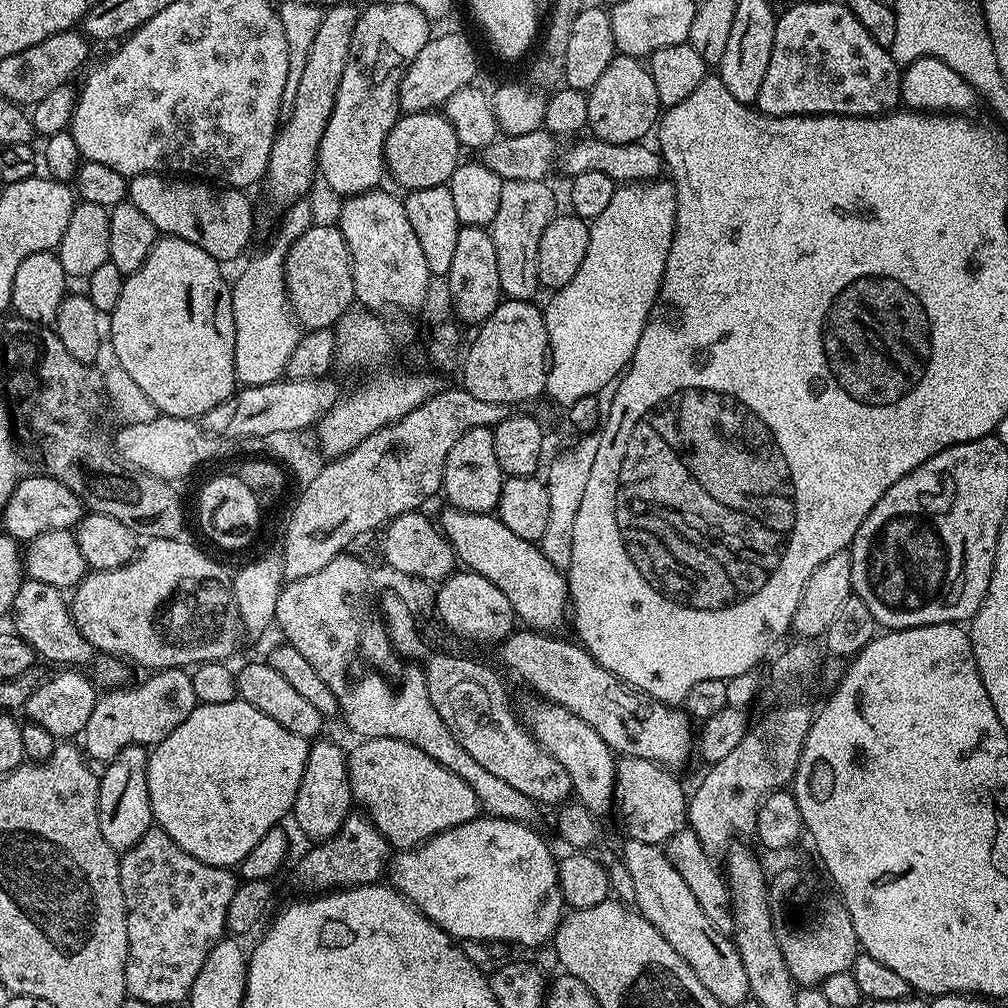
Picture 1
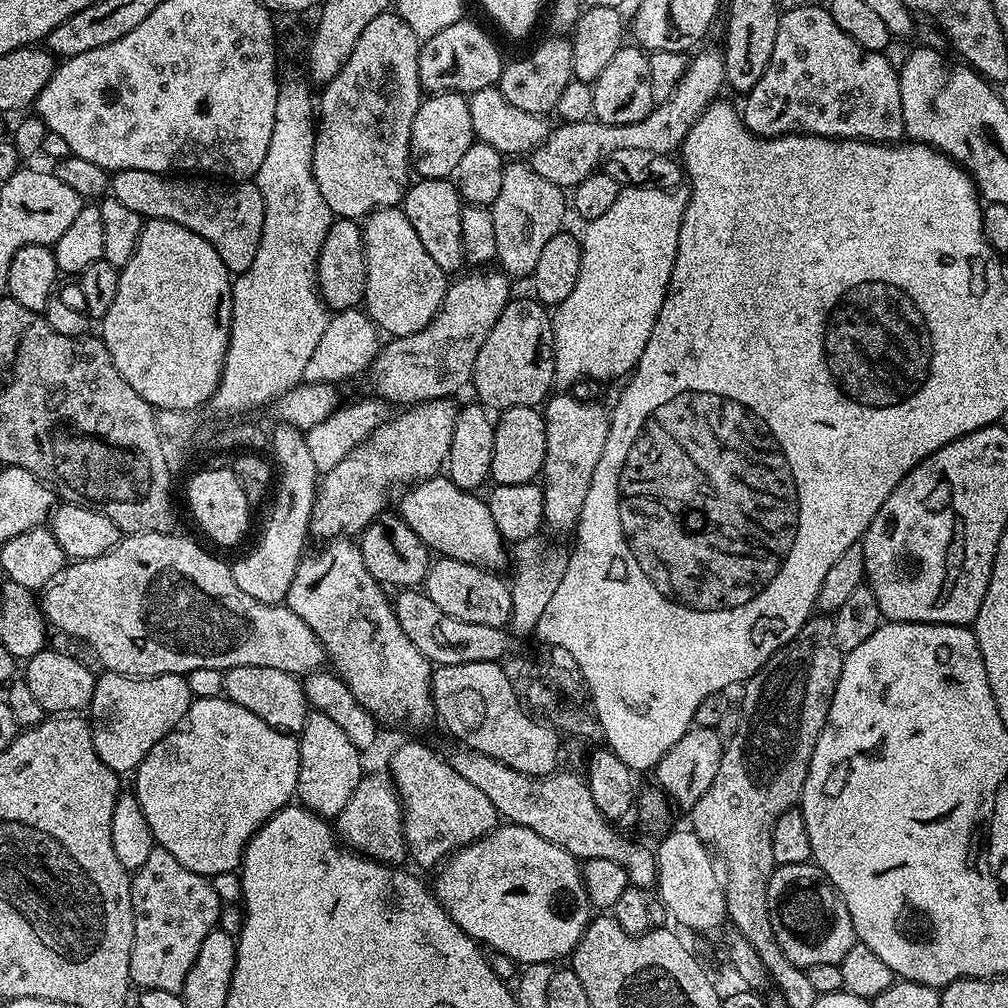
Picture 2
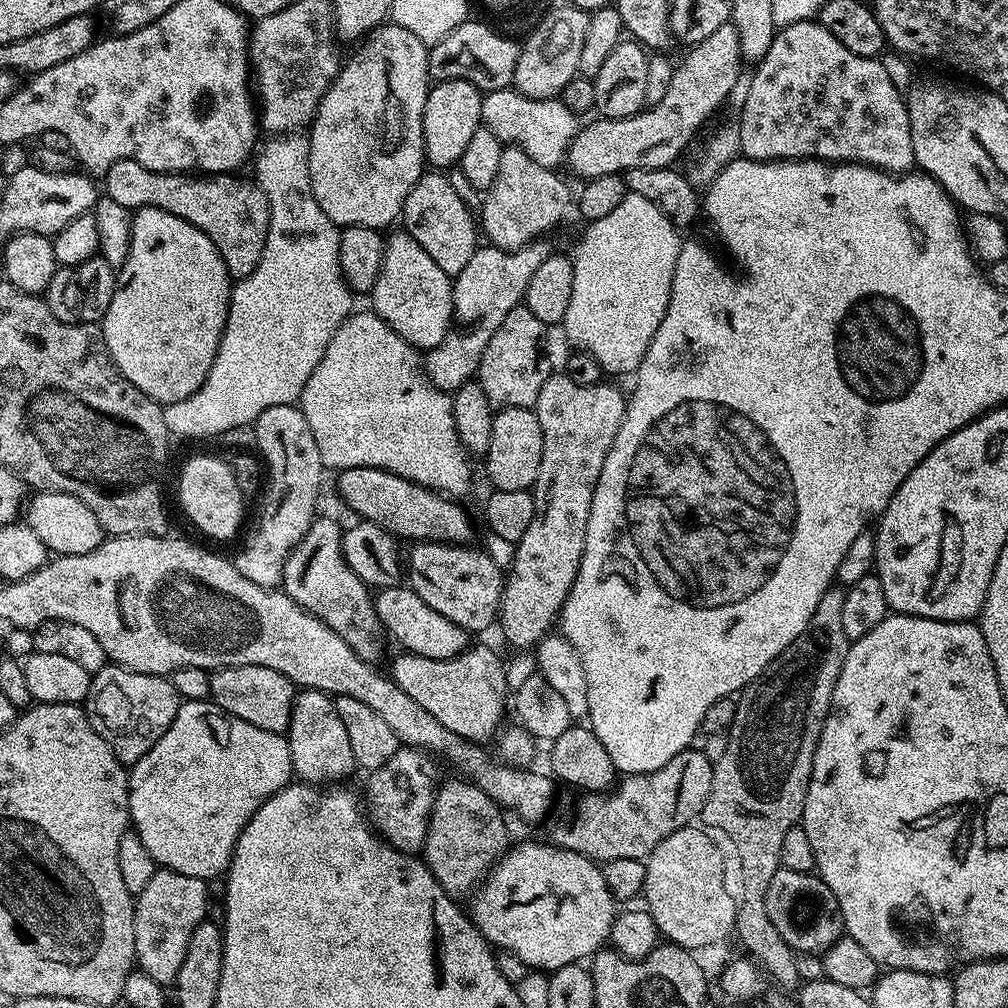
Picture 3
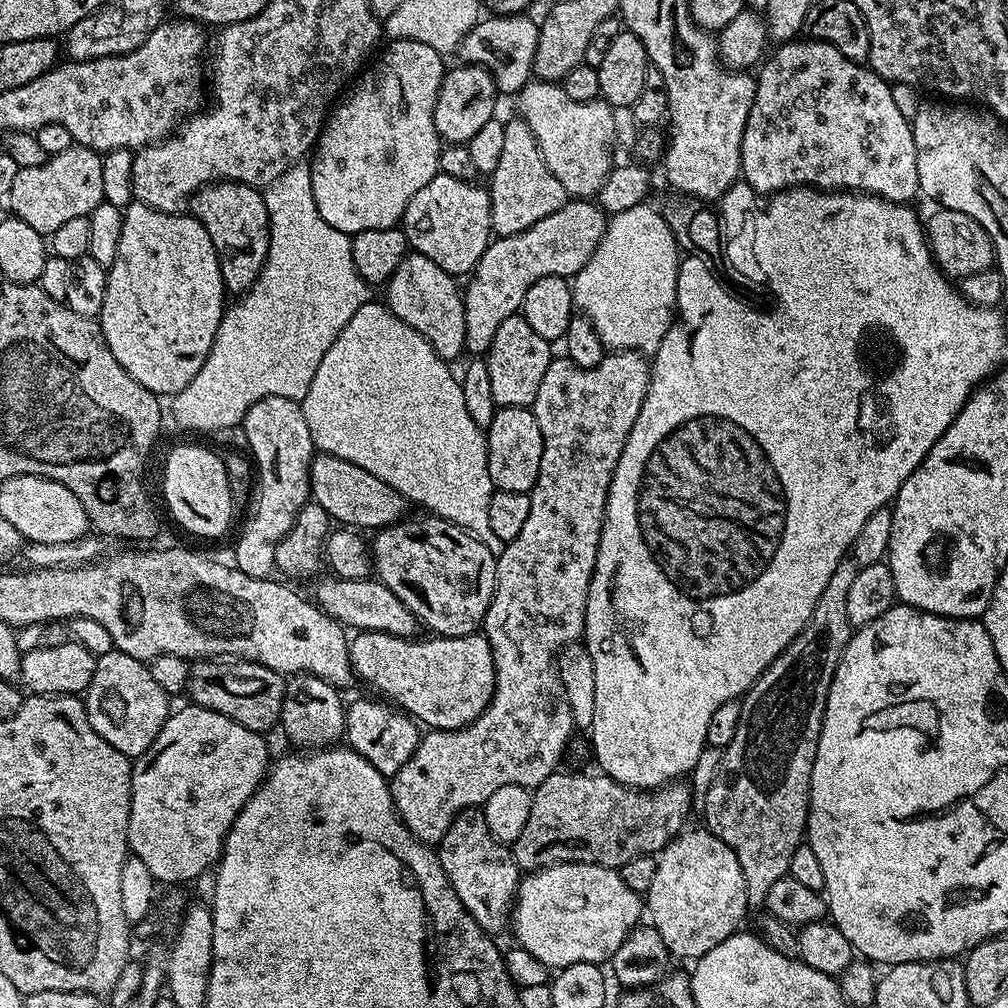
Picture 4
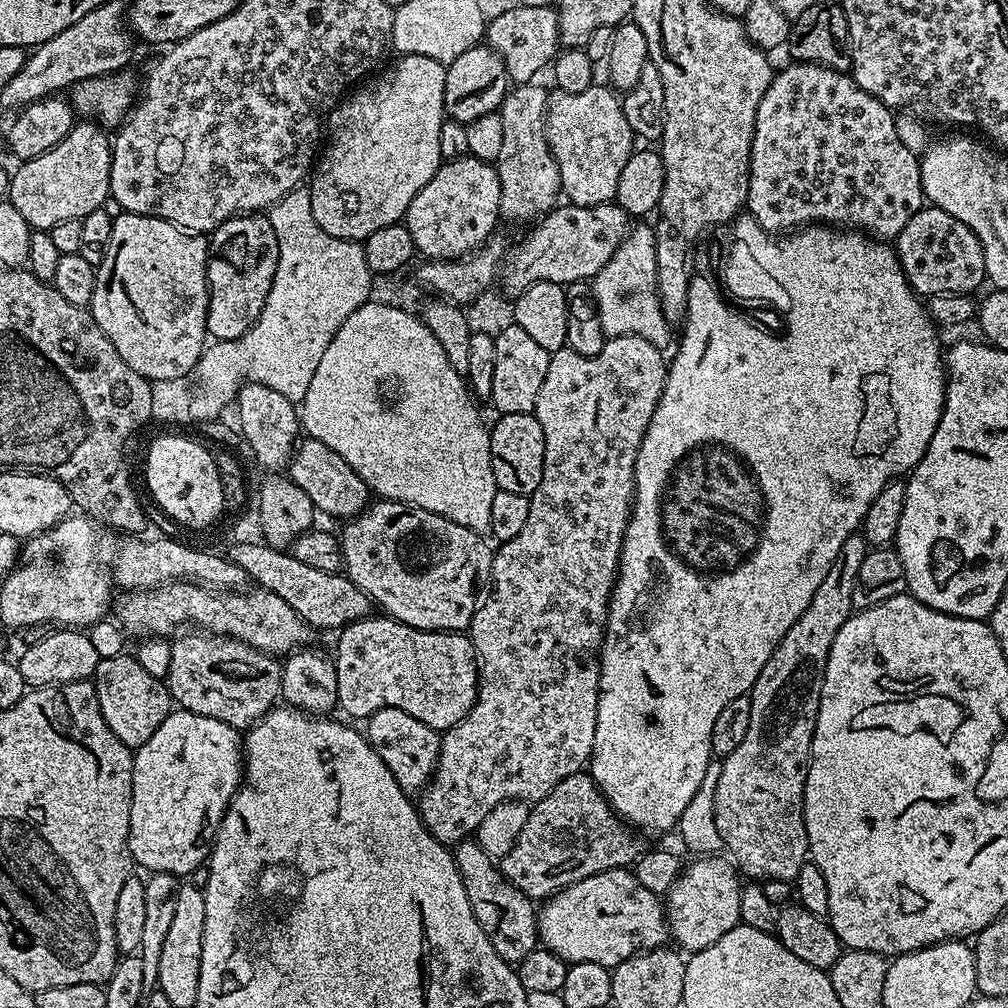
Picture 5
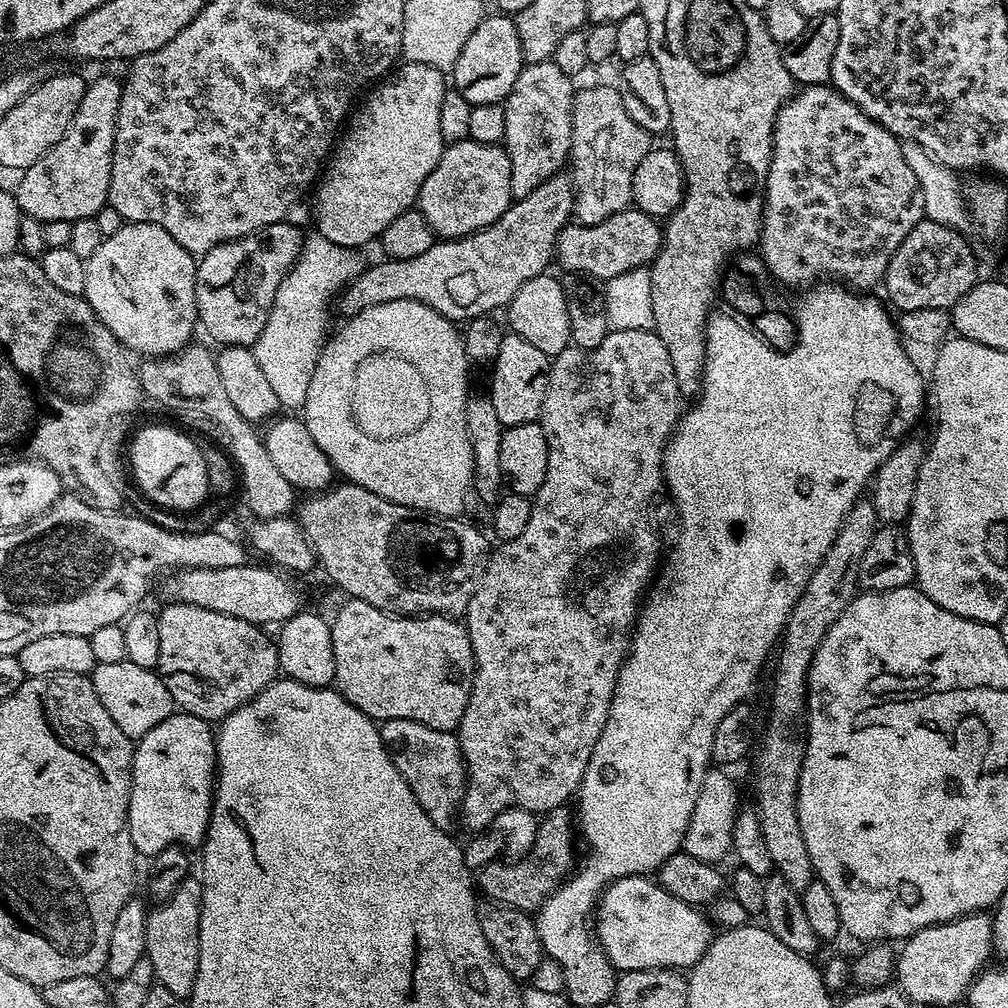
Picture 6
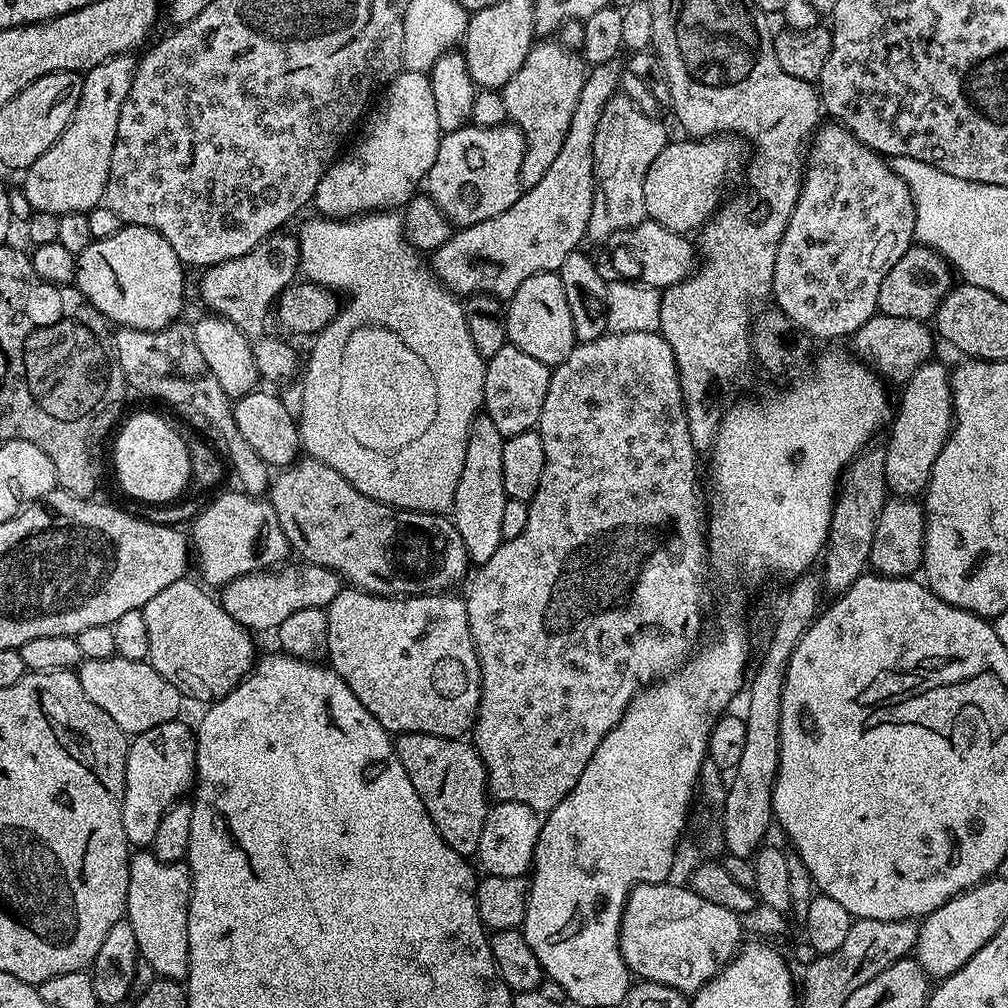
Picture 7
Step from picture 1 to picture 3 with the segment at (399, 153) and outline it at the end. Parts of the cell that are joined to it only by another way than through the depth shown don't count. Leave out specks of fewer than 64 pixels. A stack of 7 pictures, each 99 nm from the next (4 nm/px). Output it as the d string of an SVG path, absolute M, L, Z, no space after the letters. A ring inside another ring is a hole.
M441 80L429 87L426 110L422 114L422 134L424 135L424 154L427 163L433 169L448 170L459 165L462 150L466 150L470 138L474 138L474 134L482 127L480 115L482 114L483 101L484 97L480 89L465 80Z

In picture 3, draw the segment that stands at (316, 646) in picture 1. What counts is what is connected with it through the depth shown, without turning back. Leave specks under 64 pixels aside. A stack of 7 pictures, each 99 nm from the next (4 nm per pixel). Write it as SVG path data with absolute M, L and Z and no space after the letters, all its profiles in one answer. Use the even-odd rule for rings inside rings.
M324 514L317 515L312 521L310 530L306 530L298 546L294 546L294 550L286 558L282 591L294 602L298 602L298 606L302 606L307 612L314 614L322 622L326 622L326 626L330 626L330 630L334 630L334 634L342 637L364 660L376 662L376 659L384 652L386 633L376 613L373 593L368 585L362 582L362 578L358 578L358 574L354 574L354 570L346 566L346 558L342 554L341 535L341 525L336 525L330 517Z

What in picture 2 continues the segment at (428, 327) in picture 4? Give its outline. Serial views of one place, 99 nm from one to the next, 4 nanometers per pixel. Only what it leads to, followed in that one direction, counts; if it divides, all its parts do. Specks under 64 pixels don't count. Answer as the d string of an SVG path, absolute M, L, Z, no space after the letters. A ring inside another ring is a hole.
M403 207L377 208L363 221L366 290L363 307L373 324L389 337L418 334L440 313L449 277L430 258Z

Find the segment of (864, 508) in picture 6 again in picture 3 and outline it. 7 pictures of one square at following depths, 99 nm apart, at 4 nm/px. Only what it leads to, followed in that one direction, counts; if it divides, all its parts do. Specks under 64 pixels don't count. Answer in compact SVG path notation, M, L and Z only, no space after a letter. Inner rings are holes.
M840 586L828 588L826 594L822 594L806 630L802 630L802 634L798 634L798 638L790 642L790 646L786 646L786 650L782 650L782 654L769 662L766 670L762 670L762 674L758 674L758 678L751 680L744 691L739 693L736 717L727 731L729 745L726 746L726 754L714 763L710 798L706 798L702 813L703 823L709 829L717 828L732 843L736 860L740 863L735 939L740 939L741 946L748 948L747 955L763 969L767 979L769 976L773 985L784 990L795 989L801 983L798 969L794 967L797 953L792 951L786 938L774 930L774 922L770 922L770 914L766 914L766 886L770 886L770 878L774 878L776 871L781 868L780 854L786 830L801 823L818 738L832 708L834 686L848 653L850 641L846 630L842 630L844 593L845 589Z

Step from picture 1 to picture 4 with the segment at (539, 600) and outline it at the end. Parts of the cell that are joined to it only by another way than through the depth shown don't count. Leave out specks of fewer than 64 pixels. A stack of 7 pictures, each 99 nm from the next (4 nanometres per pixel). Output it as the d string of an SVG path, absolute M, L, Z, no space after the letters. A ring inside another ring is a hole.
M323 454L313 455L312 469L310 470L311 499L337 525L347 526L352 530L379 530L389 528L391 524L398 524L405 519L409 501L405 500L394 486L386 486L382 478L374 478L362 466L354 466L354 462L346 462L346 458L334 458Z

